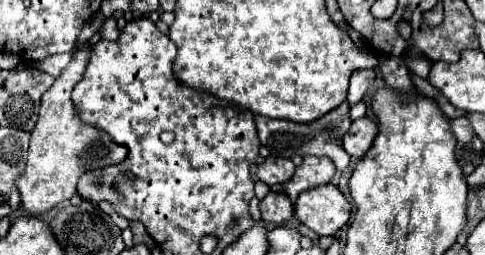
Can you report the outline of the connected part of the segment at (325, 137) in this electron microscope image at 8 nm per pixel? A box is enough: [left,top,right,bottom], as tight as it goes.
[255,102,351,172]

